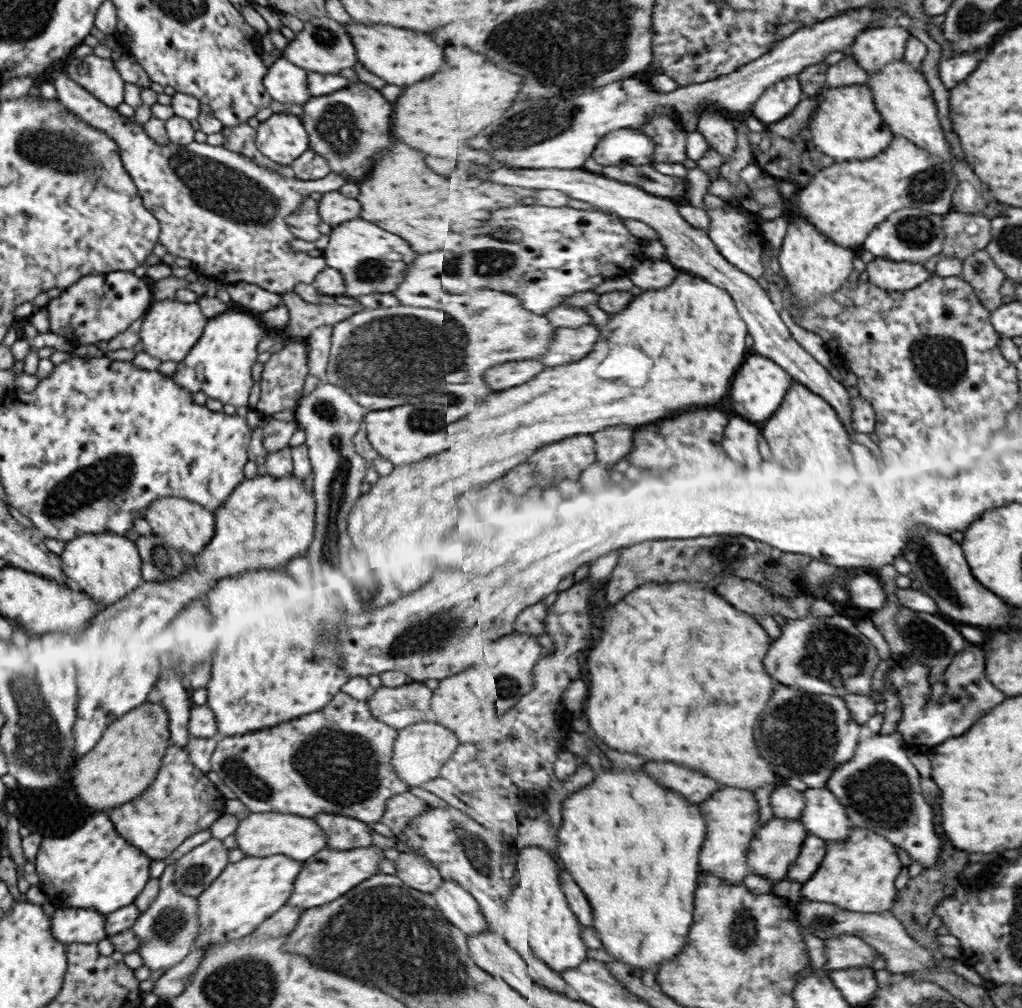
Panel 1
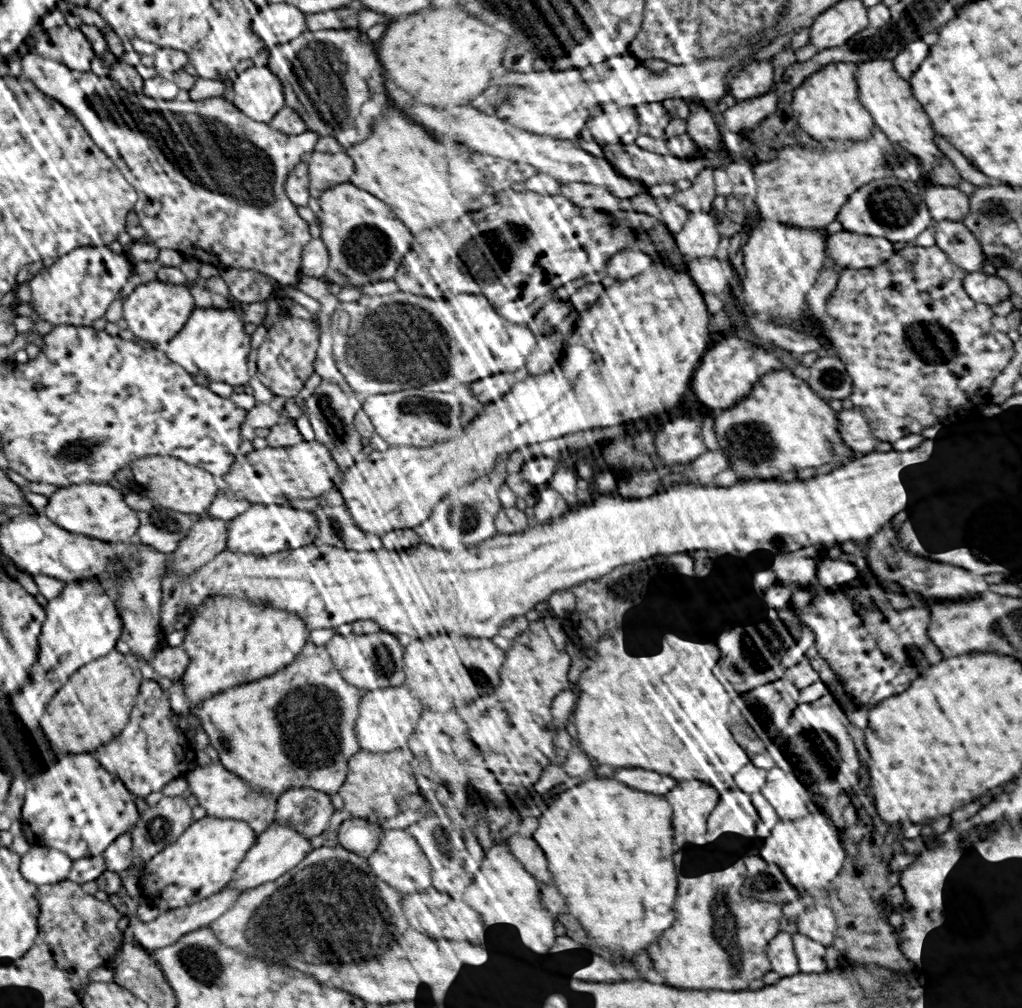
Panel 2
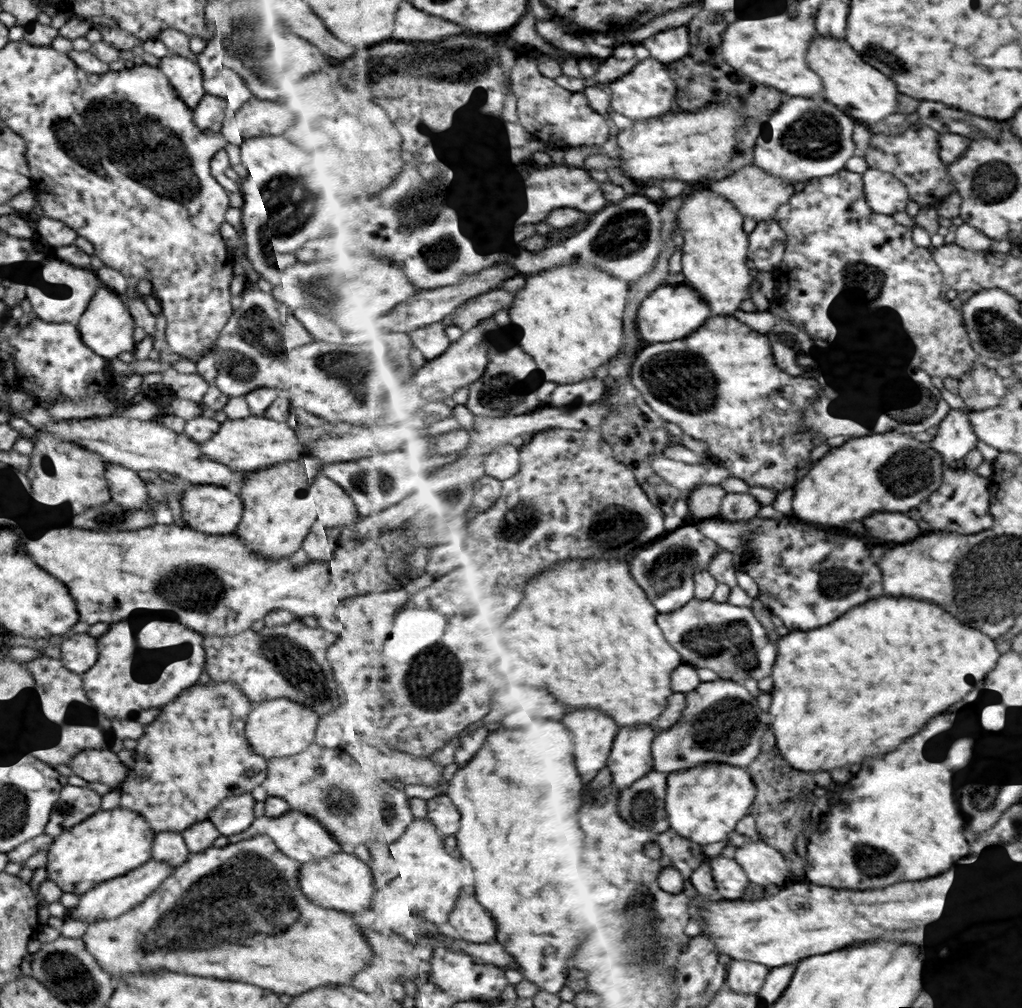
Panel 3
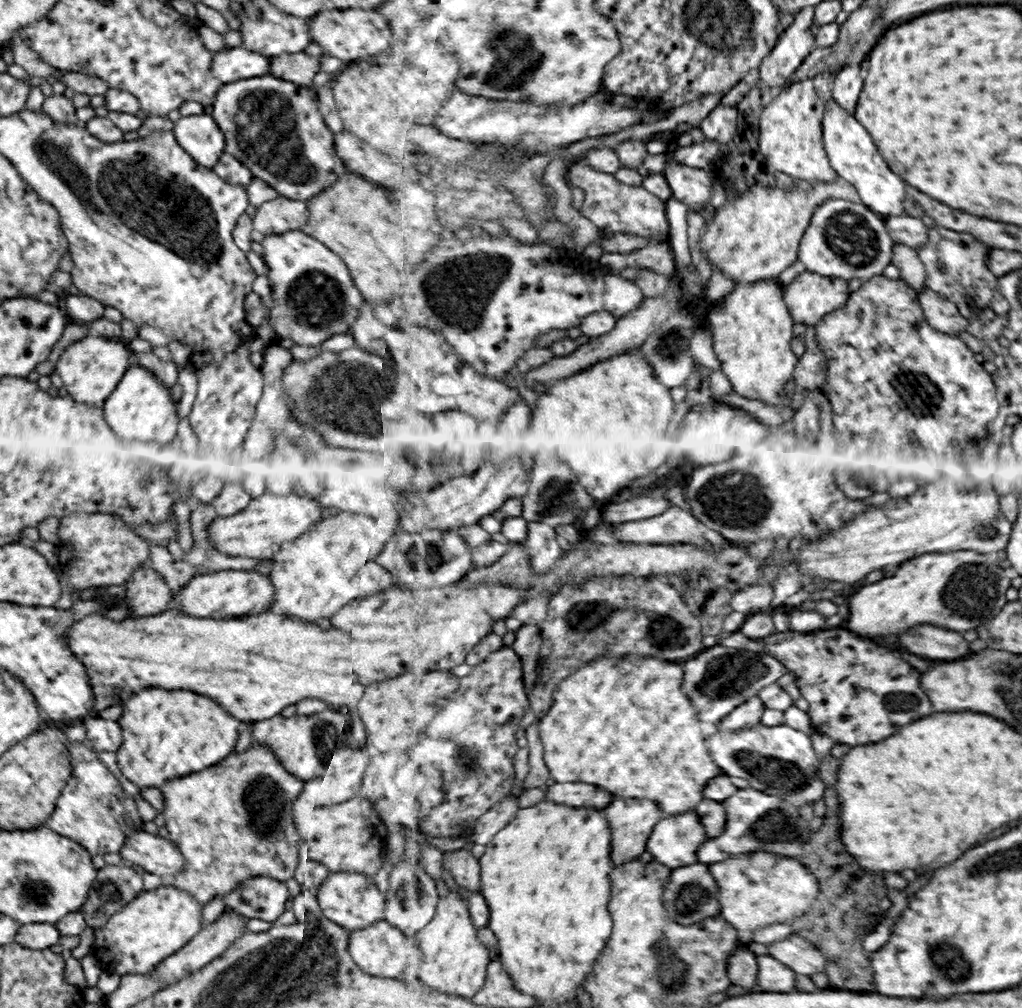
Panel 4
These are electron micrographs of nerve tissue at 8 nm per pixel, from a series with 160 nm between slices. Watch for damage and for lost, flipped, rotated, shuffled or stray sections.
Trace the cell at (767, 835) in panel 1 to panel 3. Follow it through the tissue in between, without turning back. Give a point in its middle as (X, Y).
(632, 757)

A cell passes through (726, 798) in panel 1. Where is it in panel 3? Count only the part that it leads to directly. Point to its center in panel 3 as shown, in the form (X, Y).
(596, 731)

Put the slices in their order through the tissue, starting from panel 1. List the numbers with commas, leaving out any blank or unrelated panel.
1, 2, 4, 3

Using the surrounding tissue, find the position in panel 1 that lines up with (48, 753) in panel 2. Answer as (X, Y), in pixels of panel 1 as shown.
(65, 817)

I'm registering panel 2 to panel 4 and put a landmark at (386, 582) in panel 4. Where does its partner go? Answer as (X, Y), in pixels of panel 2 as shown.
(426, 549)

